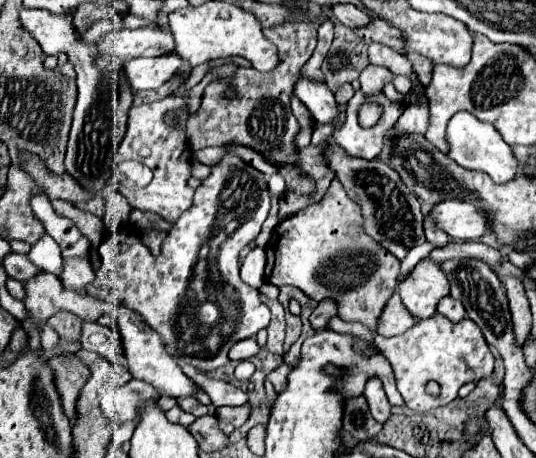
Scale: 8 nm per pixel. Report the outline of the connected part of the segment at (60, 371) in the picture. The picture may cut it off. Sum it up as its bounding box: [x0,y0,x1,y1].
[46,355,90,423]

